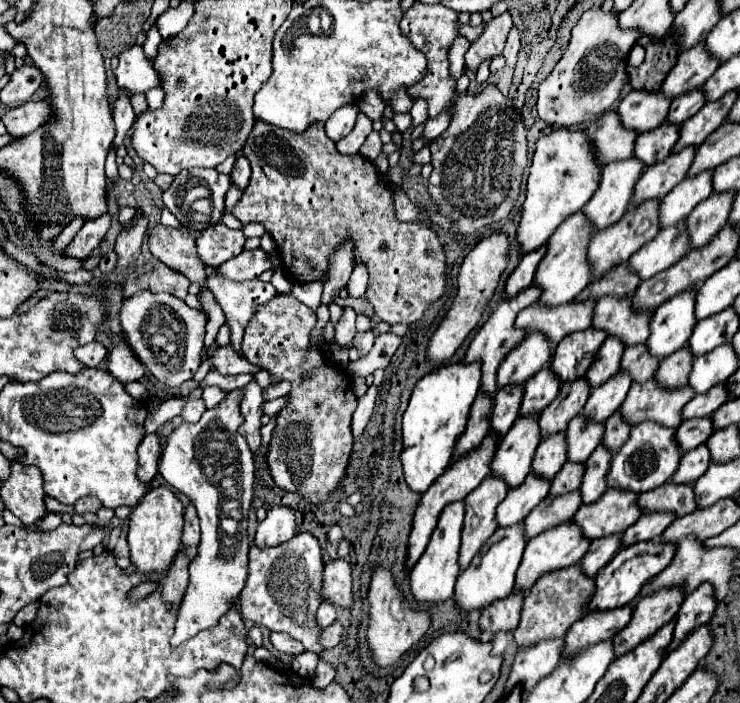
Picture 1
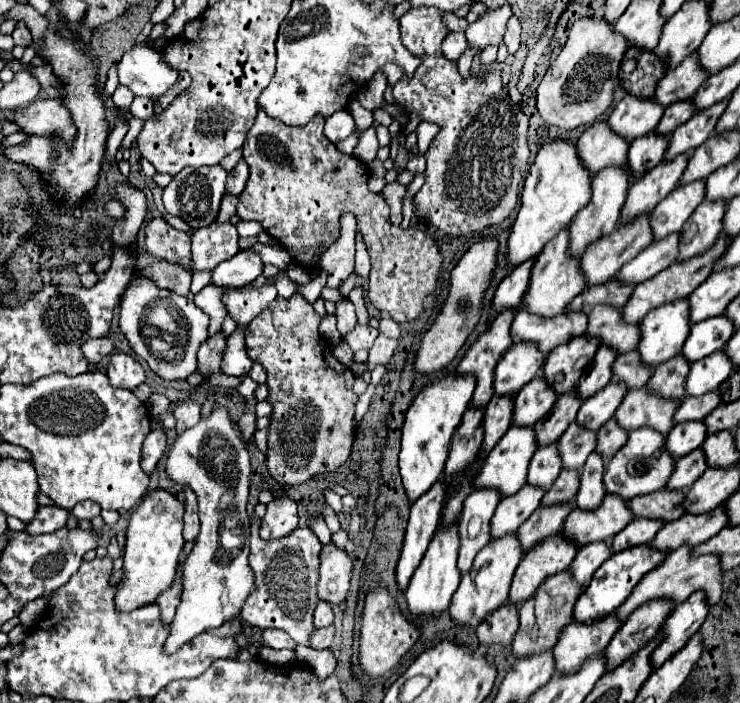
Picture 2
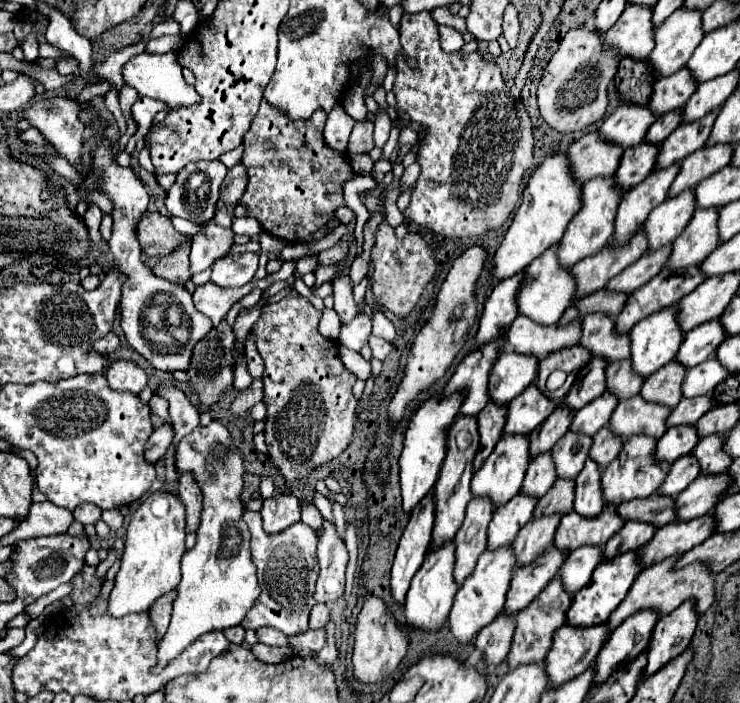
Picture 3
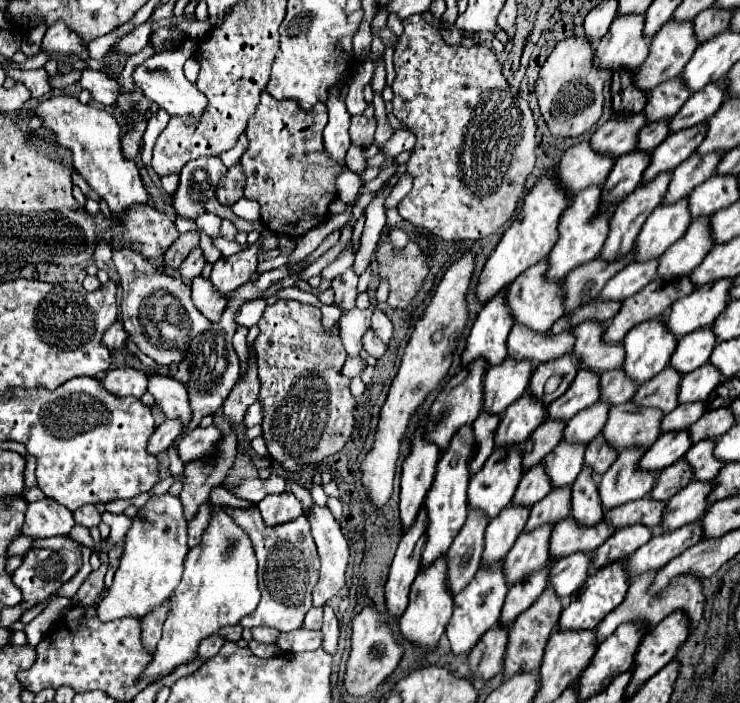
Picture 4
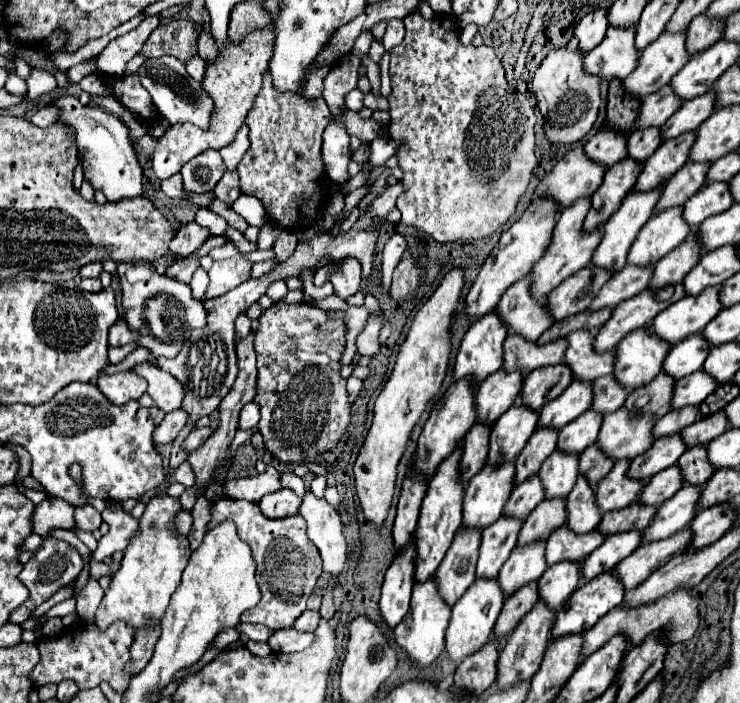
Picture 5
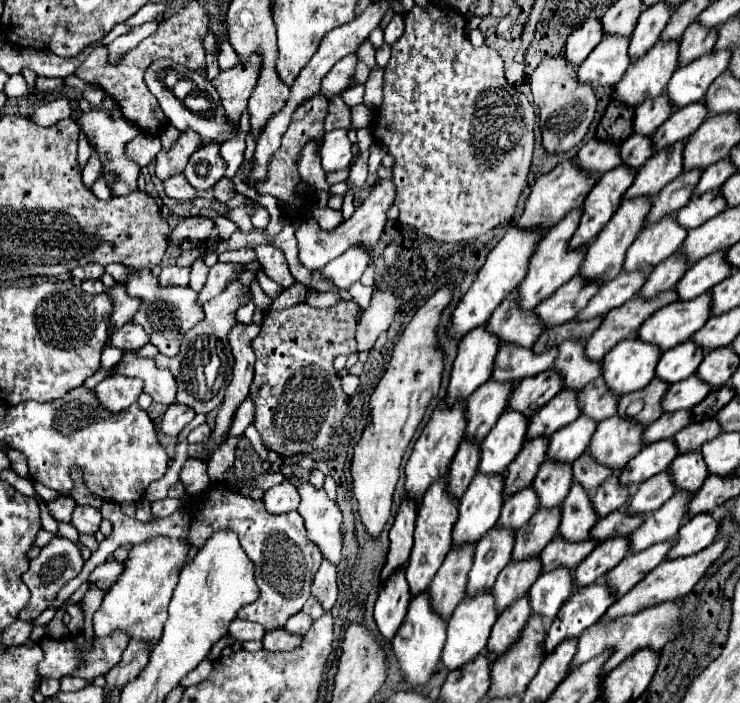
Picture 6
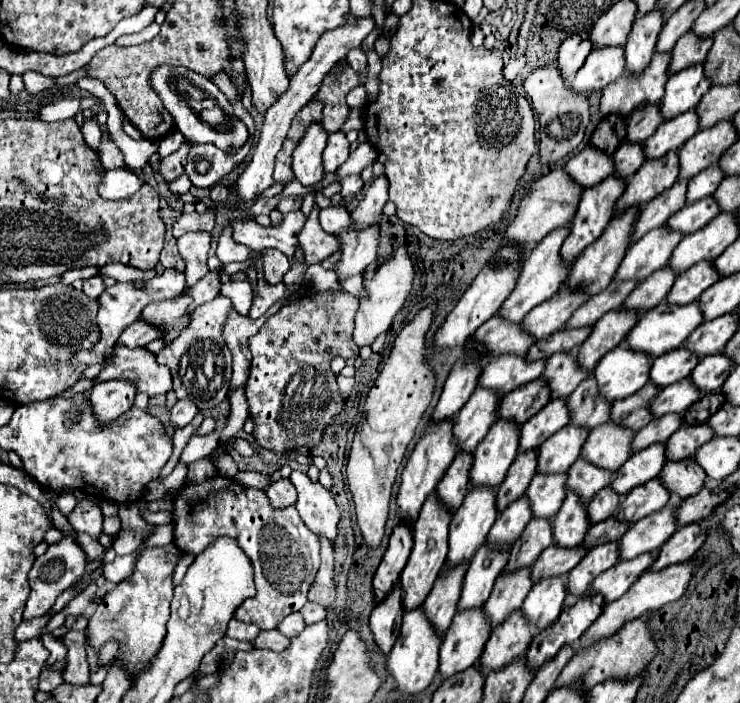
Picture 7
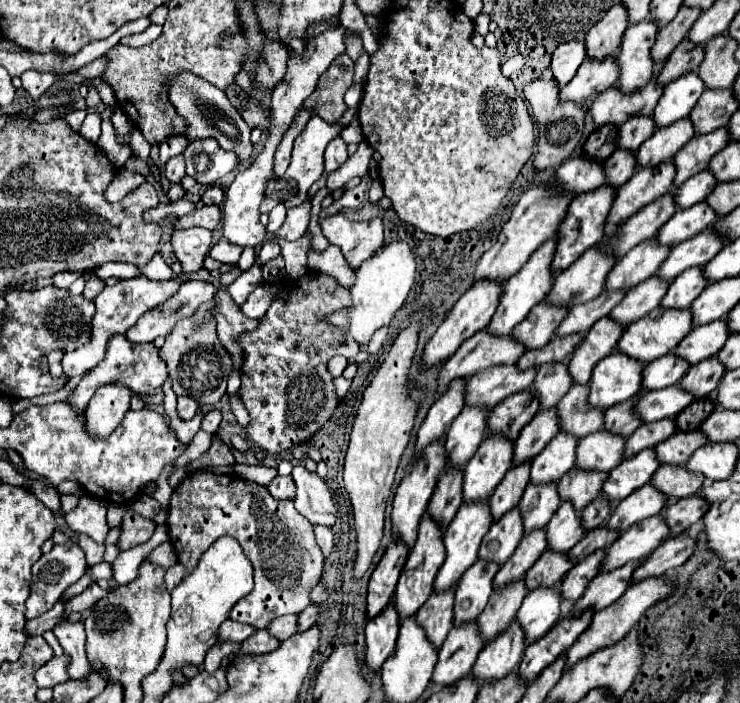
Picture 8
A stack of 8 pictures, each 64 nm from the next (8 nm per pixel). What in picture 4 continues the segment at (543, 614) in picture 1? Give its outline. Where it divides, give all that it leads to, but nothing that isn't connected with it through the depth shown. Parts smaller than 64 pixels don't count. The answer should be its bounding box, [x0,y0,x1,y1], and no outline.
[504,588,564,676]

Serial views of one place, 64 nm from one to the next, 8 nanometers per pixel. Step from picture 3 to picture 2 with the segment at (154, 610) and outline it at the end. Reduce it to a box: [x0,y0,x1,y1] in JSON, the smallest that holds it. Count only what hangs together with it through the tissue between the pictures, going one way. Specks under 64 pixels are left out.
[156,564,182,622]

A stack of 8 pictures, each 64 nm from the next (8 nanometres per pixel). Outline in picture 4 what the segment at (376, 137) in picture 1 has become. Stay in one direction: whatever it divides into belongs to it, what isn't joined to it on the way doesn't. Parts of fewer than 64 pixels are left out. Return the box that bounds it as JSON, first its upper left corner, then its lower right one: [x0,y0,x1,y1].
[350,116,376,148]

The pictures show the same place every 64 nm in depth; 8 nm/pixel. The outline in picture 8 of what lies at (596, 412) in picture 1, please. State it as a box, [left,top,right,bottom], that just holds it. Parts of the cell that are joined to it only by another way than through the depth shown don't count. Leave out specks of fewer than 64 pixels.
[530,432,578,482]

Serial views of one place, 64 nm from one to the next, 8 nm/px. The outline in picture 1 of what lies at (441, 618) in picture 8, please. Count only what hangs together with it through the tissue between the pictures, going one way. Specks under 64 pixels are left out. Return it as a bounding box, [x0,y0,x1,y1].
[460,476,508,568]

